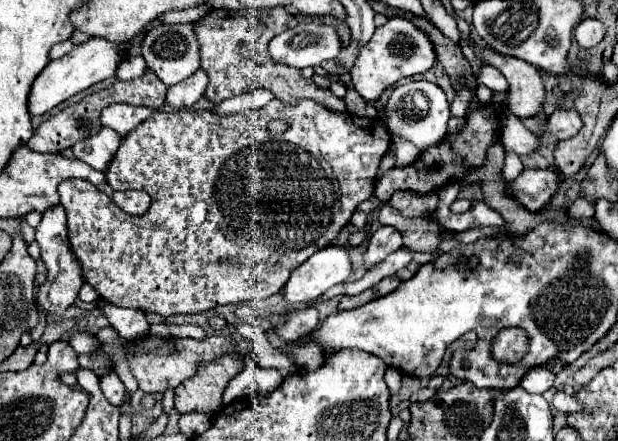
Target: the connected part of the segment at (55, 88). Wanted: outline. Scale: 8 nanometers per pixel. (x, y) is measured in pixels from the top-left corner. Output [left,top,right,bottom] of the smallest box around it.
[29,38,131,116]

